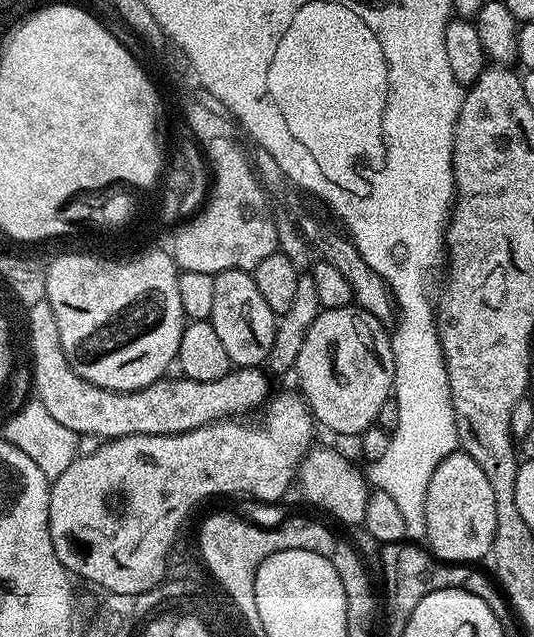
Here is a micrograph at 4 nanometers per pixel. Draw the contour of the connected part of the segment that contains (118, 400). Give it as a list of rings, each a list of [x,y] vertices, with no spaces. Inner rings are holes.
[[[34,339],[34,347],[41,350],[31,363],[33,383],[37,386],[36,398],[40,399],[43,405],[47,405],[47,410],[51,417],[55,417],[55,421],[67,425],[67,429],[71,429],[78,437],[98,435],[98,440],[108,441],[128,435],[182,435],[208,423],[216,423],[230,417],[248,416],[256,412],[271,395],[270,376],[261,367],[231,369],[226,375],[219,377],[219,381],[191,381],[184,377],[176,377],[177,379],[166,377],[138,391],[105,391],[102,387],[83,381],[74,373],[59,339]]]

